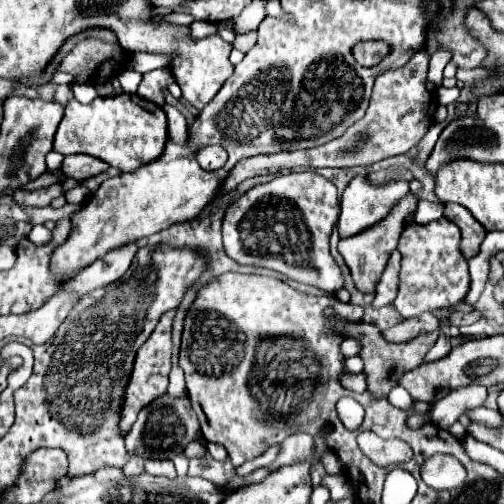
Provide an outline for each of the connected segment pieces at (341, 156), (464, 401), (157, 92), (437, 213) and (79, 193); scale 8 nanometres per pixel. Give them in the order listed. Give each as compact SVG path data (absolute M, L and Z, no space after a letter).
M421 47L405 67L389 69L375 79L373 95L367 113L351 125L339 139L325 143L321 147L303 149L303 151L289 151L289 153L275 153L275 155L261 155L241 161L223 185L223 193L233 191L243 179L257 177L257 175L271 175L279 173L281 169L293 167L355 167L355 165L371 165L381 159L401 155L415 147L421 137L429 131L435 121L437 109L437 87L427 81L429 69L429 49Z
M471 385L471 387L457 387L455 391L451 391L447 397L439 399L433 409L430 411L431 421L447 431L459 419L459 415L465 413L465 409L473 409L473 407L481 407L487 399L487 389L479 387L479 385Z
M157 69L157 71L145 73L137 95L151 101L151 103L155 103L155 105L163 105L165 103L163 91L167 89L169 83L175 83L175 77L171 75L169 69Z
M419 201L419 209L415 213L415 223L427 225L429 221L443 217L443 203L431 203L431 201Z
M77 185L77 187L73 187L73 189L69 189L65 193L65 199L67 199L67 203L79 205L79 203L83 203L87 199L87 195L89 195L89 189L85 185Z

